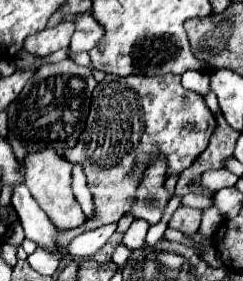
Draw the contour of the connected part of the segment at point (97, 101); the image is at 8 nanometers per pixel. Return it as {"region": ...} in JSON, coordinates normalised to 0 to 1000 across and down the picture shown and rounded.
{"region":[[[436,267],[379,331],[370,409],[329,502],[263,544],[288,580],[346,587],[362,673],[387,701],[387,765],[313,815],[239,822],[230,858],[280,872],[362,815],[486,794],[494,772],[543,744],[543,701],[560,694],[560,658],[576,658],[568,623],[519,623],[560,609],[560,594],[576,601],[576,587],[609,573],[609,544],[675,544],[675,559],[691,559],[691,630],[733,623],[856,523],[881,459],[889,423],[848,359],[815,331],[757,317],[733,267]]]}

